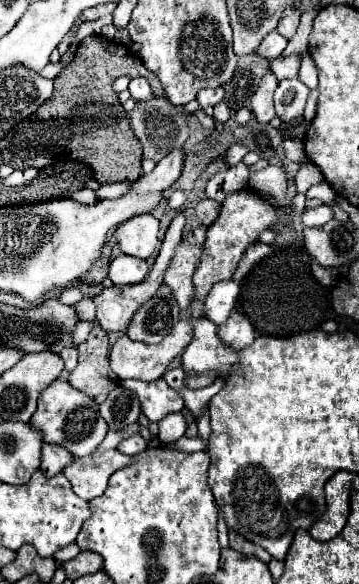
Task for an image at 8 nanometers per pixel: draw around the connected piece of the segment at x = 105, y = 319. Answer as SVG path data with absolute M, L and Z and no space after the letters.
M178 214L178 216L172 220L170 228L168 228L166 238L164 238L164 244L162 244L162 248L160 248L160 252L158 252L158 258L156 258L154 266L152 266L152 272L150 272L150 276L148 276L144 282L132 284L132 286L112 286L112 288L104 288L100 294L96 294L96 296L92 298L94 304L96 304L96 310L98 310L98 324L100 324L106 332L126 332L126 328L128 328L132 316L142 308L142 304L146 304L146 300L150 300L150 296L154 296L154 294L158 292L158 288L160 288L160 284L162 284L164 270L166 270L170 258L174 256L174 248L176 248L176 244L182 240L182 228L184 228L184 214Z

